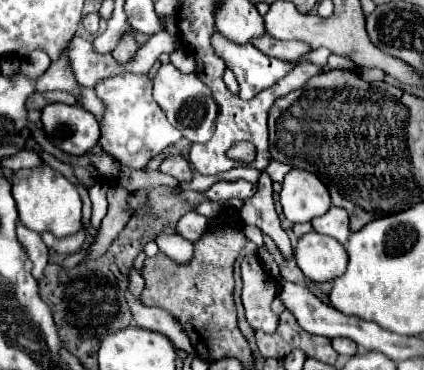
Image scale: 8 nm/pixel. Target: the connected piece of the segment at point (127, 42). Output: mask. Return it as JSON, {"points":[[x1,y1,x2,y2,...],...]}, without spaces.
{"points":[[131,35,124,36,116,49,112,52,113,58,117,62,125,63,131,60,135,52,139,49,139,45]]}

